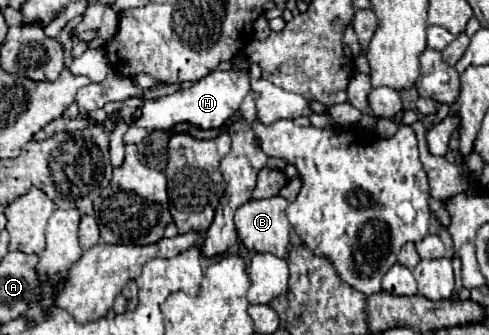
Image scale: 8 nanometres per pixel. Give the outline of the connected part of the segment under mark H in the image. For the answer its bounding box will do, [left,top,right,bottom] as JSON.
[63,71,249,131]

